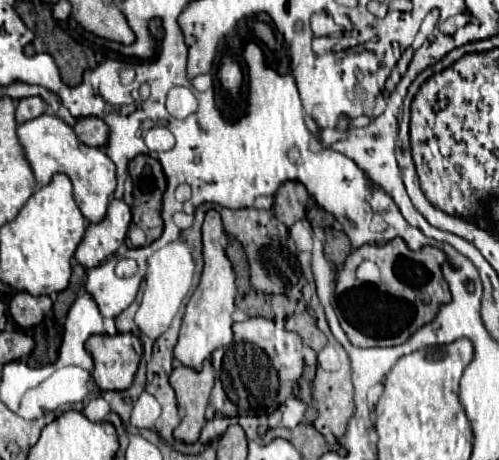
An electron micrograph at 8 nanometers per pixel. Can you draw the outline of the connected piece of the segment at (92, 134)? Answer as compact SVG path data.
M79 118L75 124L75 134L87 146L103 148L109 140L109 128L101 118Z

